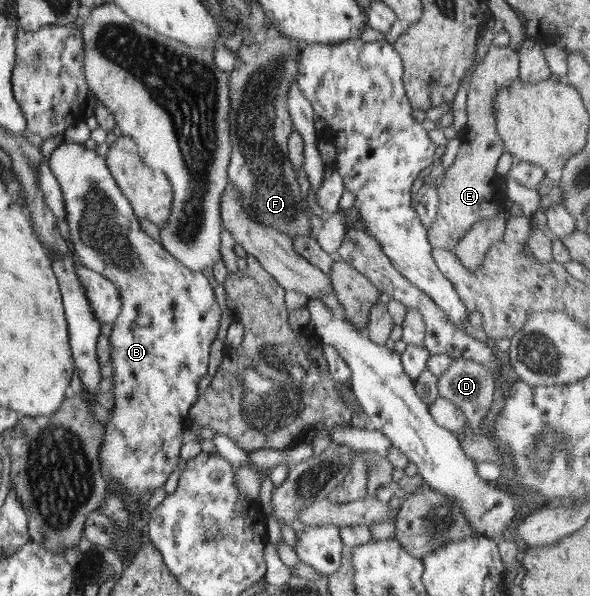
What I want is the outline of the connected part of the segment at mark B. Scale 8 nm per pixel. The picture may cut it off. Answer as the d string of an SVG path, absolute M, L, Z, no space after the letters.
M63 141L47 160L50 171L56 176L64 209L69 235L74 245L76 262L104 275L118 288L122 307L109 337L110 355L113 363L114 386L112 393L116 407L112 418L104 425L99 460L101 467L110 469L112 485L118 485L128 501L139 501L147 491L164 486L170 473L182 458L182 433L189 427L190 408L198 401L198 383L207 374L208 359L212 343L217 339L222 311L216 302L212 285L203 273L186 269L176 261L171 253L164 250L142 229L139 218L134 214L132 205L117 186L109 161L102 158L96 150L87 149L84 143Z

